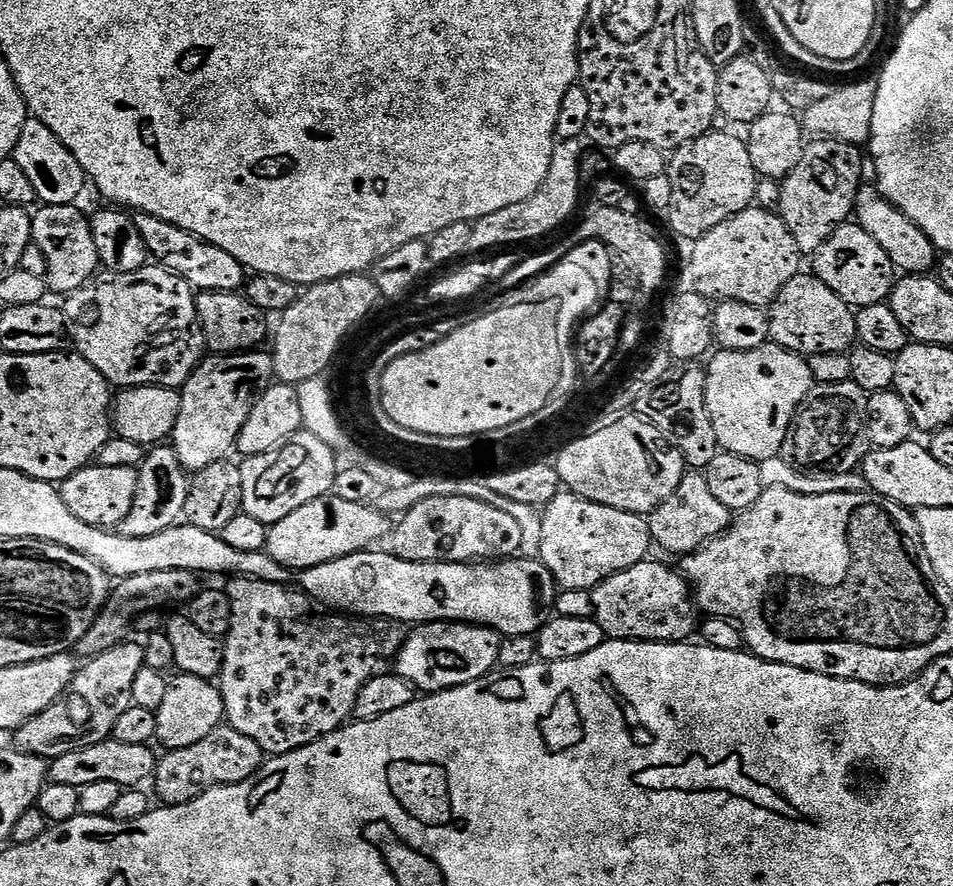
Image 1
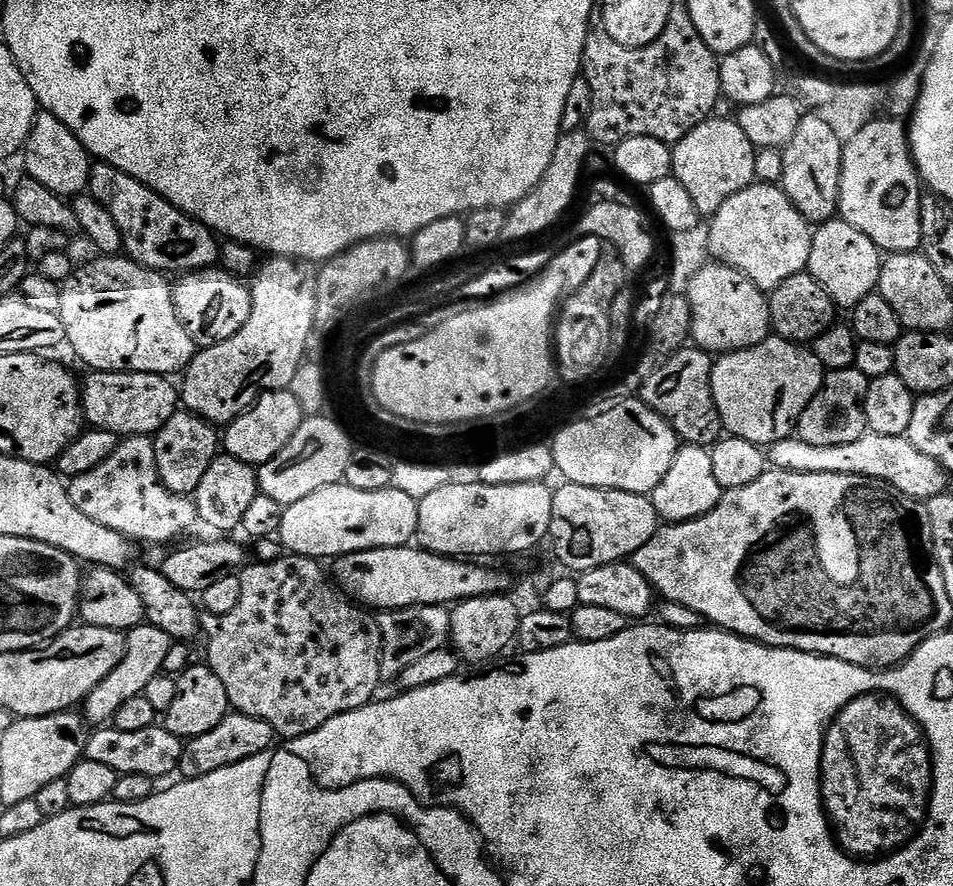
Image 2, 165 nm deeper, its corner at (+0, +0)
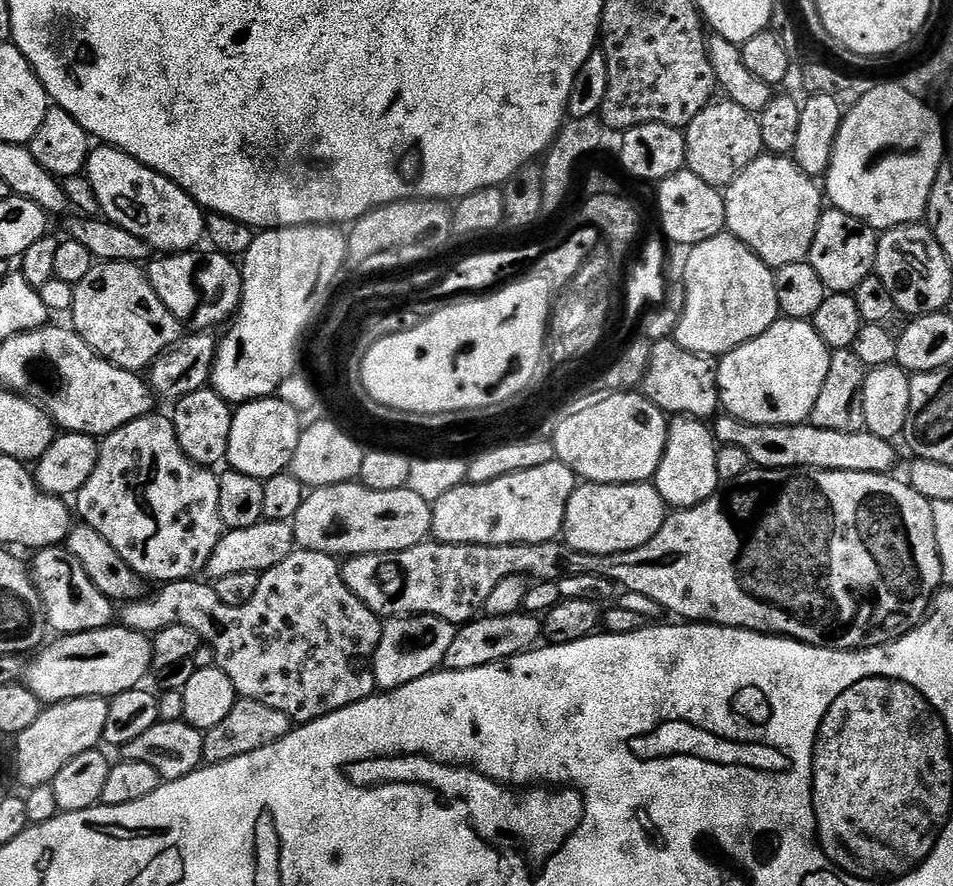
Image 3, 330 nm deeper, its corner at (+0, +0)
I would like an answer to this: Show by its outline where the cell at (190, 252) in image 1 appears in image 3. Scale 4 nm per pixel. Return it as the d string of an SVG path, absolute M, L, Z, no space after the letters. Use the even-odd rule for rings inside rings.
M107 146L93 147L88 154L86 175L90 186L94 186L94 194L100 203L103 219L122 226L122 230L130 230L130 234L134 234L134 238L140 238L157 253L190 252L199 245L196 243L200 239L201 241L205 239L206 213L204 209L196 204L194 198L190 198L190 194L186 194L186 190L179 188L173 180L150 170L130 154Z

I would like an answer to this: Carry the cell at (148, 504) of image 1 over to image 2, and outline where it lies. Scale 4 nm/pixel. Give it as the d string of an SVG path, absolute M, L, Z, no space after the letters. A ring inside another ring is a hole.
M187 410L175 412L170 422L166 422L166 426L156 431L152 440L154 462L166 490L170 490L175 496L191 497L198 482L202 482L202 477L206 475L206 470L210 470L210 462L216 460L221 444L217 429L201 416Z

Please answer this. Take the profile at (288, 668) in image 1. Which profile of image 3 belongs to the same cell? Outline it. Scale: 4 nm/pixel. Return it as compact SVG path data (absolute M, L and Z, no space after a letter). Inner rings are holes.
M300 548L293 550L289 556L282 558L282 562L278 562L278 566L274 566L269 572L261 575L258 590L254 594L254 598L250 598L250 602L246 602L246 606L226 606L226 602L222 602L222 598L218 598L215 587L203 579L169 580L161 583L157 587L160 588L157 592L149 591L140 600L127 601L121 607L124 608L121 612L119 609L118 620L123 627L145 634L155 634L162 631L163 628L169 628L171 624L181 624L190 630L194 630L194 634L198 634L207 647L208 644L212 647L212 652L216 655L215 663L228 675L230 682L234 682L237 697L262 702L262 706L274 706L274 710L282 710L282 714L286 714L297 725L309 724L311 720L317 720L332 712L342 710L346 706L362 702L366 697L373 695L378 688L375 682L373 660L375 652L378 650L382 620L381 617L375 616L357 596L350 594L350 590L340 573L341 567L341 561L335 556Z

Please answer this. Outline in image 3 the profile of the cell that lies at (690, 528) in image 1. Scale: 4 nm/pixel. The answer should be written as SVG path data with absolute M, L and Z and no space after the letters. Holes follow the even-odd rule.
M672 416L668 425L668 441L658 466L654 483L658 494L662 494L669 509L697 508L712 496L717 495L721 487L718 478L718 458L716 437L705 421L697 416Z

